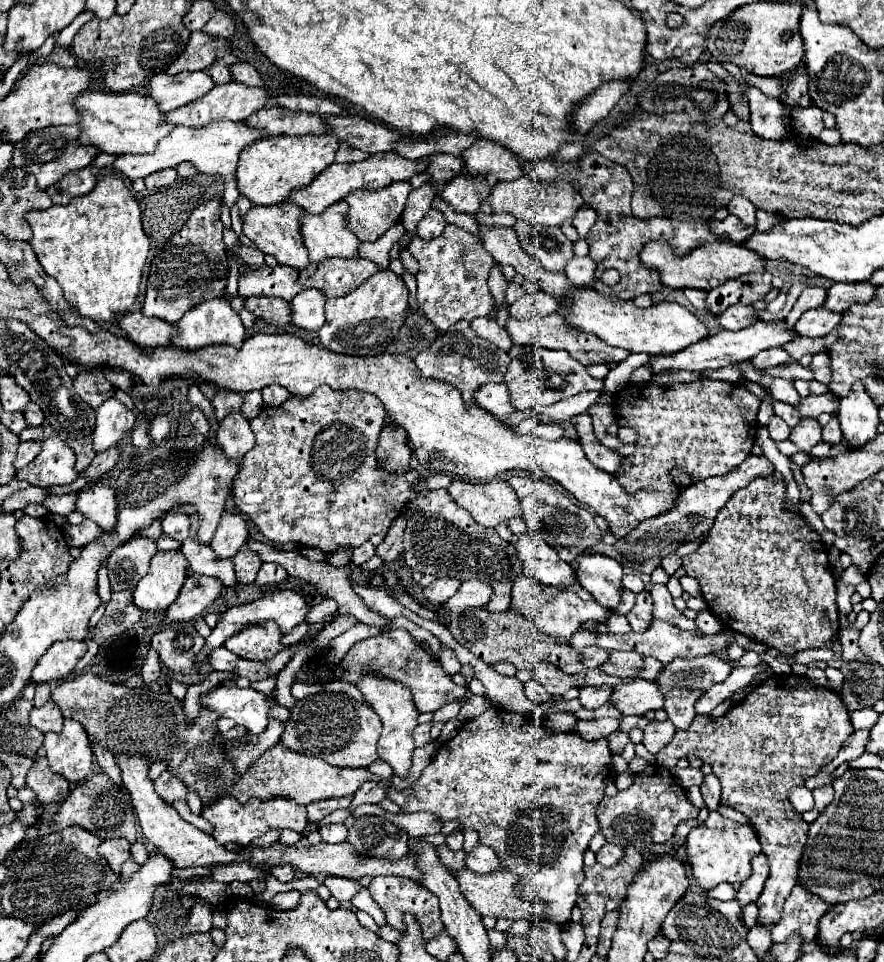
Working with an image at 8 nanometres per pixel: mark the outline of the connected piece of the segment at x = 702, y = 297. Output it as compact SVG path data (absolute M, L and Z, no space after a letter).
M683 289L685 297L689 299L689 303L701 311L701 313L707 313L707 291L701 291L701 289Z

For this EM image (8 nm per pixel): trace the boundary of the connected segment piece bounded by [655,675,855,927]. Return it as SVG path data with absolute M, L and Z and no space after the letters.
M773 675L771 679L753 687L751 693L741 703L731 707L723 717L711 719L705 715L697 715L695 721L691 723L689 731L677 731L675 739L667 747L663 747L663 751L659 751L655 755L657 763L667 769L673 769L677 765L677 761L687 755L697 755L703 763L713 767L715 777L721 781L721 787L723 787L721 805L737 809L751 819L751 823L759 835L763 853L767 855L769 865L771 865L769 879L767 879L759 899L755 901L755 905L759 909L757 923L761 923L761 925L771 927L781 919L783 903L785 903L787 895L791 893L791 889L797 885L795 875L797 875L797 867L799 867L799 855L807 841L809 825L801 817L801 813L797 813L793 809L793 805L789 801L789 789L803 785L805 779L815 775L821 765L835 759L839 749L843 747L843 743L849 739L849 735L853 731L855 729L851 725L849 711L835 691L831 691L829 687L815 687L805 677Z

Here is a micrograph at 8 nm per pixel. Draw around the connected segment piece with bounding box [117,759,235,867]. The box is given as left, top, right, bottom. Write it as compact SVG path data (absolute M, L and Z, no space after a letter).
M117 759L117 763L121 767L123 785L131 793L133 807L137 811L143 835L155 847L159 847L169 859L173 859L177 867L207 867L207 865L221 865L221 863L235 861L235 855L231 855L223 845L215 843L211 835L199 831L197 827L181 819L181 815L173 807L167 807L167 803L163 803L159 795L155 795L153 781L147 779L147 769L149 769L147 759Z

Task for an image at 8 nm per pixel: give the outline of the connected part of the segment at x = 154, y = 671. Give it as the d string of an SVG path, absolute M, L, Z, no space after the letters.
M149 649L147 653L147 659L141 667L141 677L145 681L145 685L151 685L153 681L159 679L159 671L161 671L161 665L159 665L159 655L155 653L155 649Z

